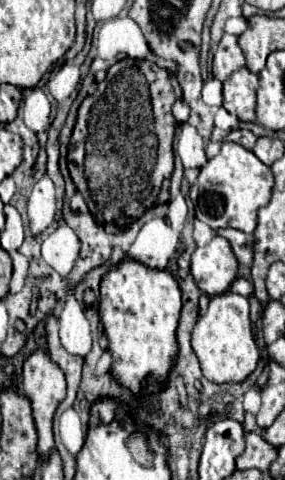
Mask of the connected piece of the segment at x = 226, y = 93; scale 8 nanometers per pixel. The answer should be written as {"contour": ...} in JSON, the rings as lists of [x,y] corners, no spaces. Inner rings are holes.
{"contour":[[[247,68],[233,72],[223,82],[223,108],[243,122],[255,122],[257,76]]]}

